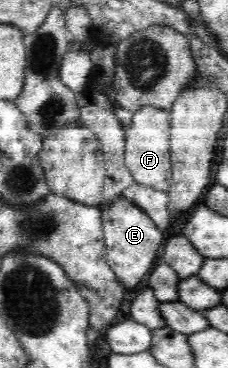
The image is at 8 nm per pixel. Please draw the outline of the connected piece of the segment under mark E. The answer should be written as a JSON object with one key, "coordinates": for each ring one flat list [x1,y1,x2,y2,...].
{"coordinates":[[123,195,116,197,110,205,106,205,101,210,103,221,103,232,106,244,106,259,111,270,118,278,120,286,126,289,138,287,146,275,152,271,156,255,160,245,163,245,164,235,161,230,149,217,145,211,136,207]]}

